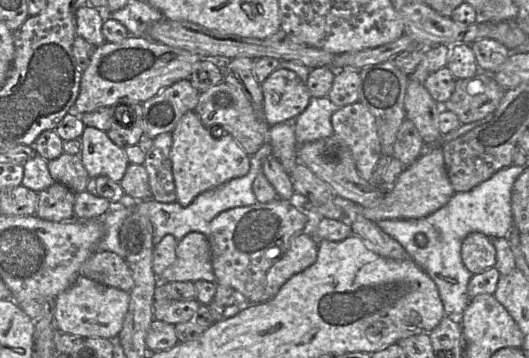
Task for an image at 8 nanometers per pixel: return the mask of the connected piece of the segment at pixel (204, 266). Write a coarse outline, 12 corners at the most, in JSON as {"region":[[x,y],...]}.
{"region":[[190,232],[159,282],[215,282],[208,238]]}

